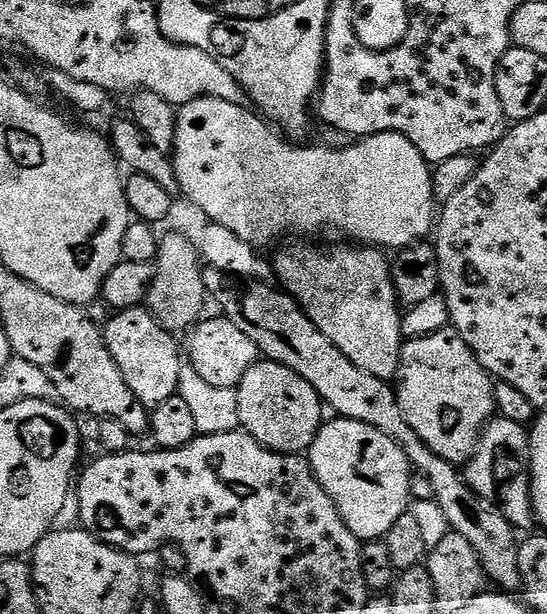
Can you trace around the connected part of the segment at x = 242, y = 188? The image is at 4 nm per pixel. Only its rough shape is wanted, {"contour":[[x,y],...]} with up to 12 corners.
{"contour":[[180,105],[173,172],[257,250],[298,232],[400,250],[434,231],[401,132],[288,144],[256,111]]}

